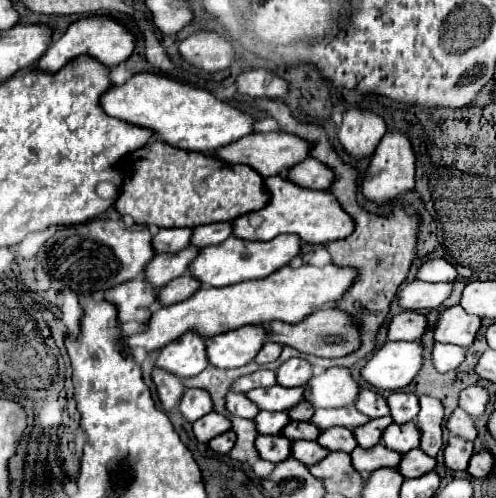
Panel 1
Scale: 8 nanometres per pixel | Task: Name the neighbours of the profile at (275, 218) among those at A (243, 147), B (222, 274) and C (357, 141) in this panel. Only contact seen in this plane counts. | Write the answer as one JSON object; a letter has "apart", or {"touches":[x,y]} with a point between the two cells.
{"A":{"touches":[273,174]},"B":{"touches":[270,239]},"C":"apart"}

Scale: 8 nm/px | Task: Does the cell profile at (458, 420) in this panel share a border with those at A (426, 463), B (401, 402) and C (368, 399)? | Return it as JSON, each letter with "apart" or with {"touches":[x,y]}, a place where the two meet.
{"A":"apart","B":"apart","C":"apart"}

